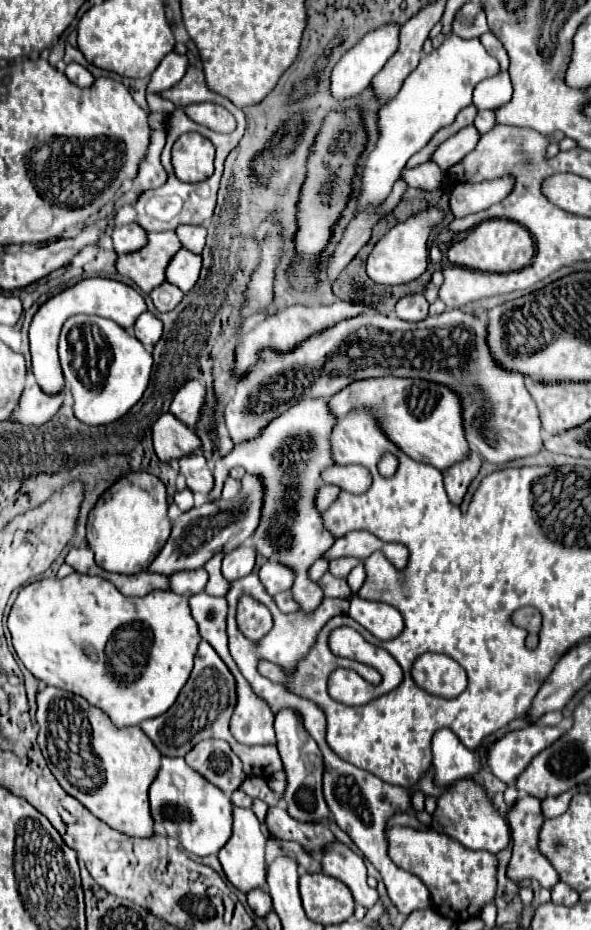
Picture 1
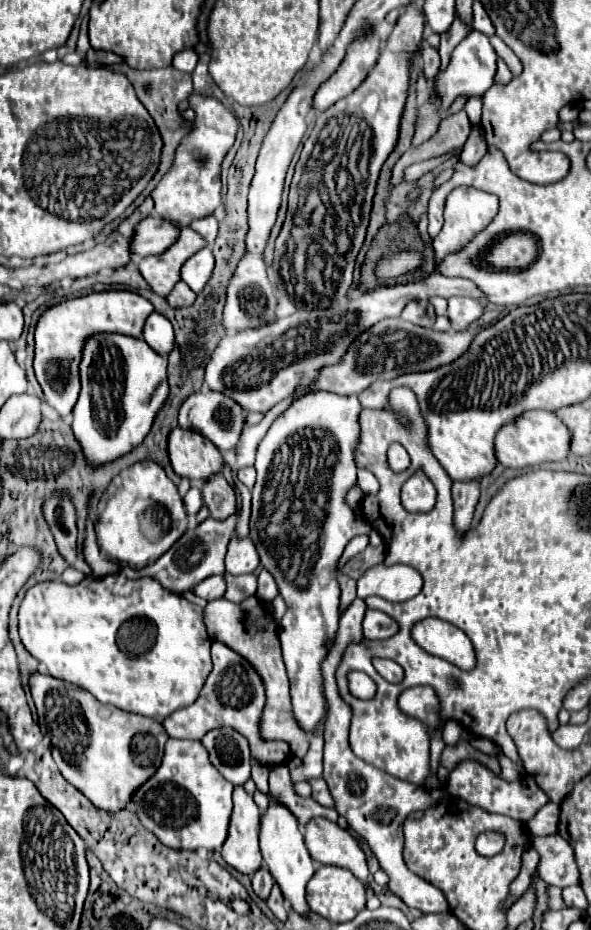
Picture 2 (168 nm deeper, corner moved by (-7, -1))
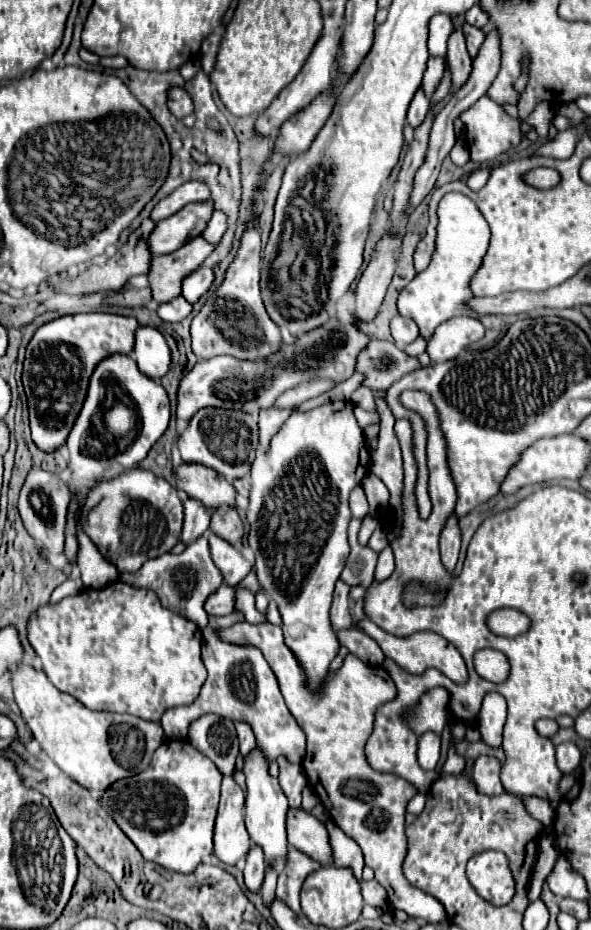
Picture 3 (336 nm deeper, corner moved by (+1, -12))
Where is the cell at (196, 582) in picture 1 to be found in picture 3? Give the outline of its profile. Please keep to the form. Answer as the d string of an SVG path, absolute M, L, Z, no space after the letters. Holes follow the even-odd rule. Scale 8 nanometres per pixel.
M223 584L211 600L207 600L207 614L209 616L227 616L235 612L235 588Z

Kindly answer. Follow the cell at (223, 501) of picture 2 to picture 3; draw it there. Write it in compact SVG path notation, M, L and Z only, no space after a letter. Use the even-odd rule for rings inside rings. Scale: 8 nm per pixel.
M225 508L225 516L213 516L213 524L209 526L217 536L227 540L229 544L241 548L245 538L245 526L239 518L239 514L231 508Z

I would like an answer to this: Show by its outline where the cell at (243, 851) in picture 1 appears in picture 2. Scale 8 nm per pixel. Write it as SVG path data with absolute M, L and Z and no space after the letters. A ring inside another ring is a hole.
M235 787L233 805L235 807L229 825L229 837L221 849L221 855L227 865L251 877L263 865L259 849L261 813L253 797L247 795L243 787Z

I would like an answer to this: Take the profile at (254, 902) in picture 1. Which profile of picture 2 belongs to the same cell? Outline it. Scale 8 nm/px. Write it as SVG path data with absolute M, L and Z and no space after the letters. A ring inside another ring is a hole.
M261 867L261 869L253 875L253 891L255 891L255 895L257 895L259 899L265 901L265 899L269 897L271 889L273 889L273 877L271 877L271 873L267 873L265 867Z

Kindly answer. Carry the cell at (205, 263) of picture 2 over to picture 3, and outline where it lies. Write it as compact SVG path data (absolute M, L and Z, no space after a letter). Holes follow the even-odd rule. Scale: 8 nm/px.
M201 266L201 268L197 268L195 272L191 272L191 274L183 280L183 292L181 292L181 294L185 296L185 300L189 300L191 304L195 304L195 302L211 288L213 280L215 280L213 268Z

